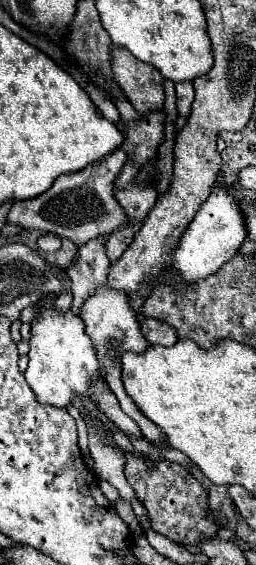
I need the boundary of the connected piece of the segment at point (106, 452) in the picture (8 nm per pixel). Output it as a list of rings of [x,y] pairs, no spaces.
[[[74,398],[72,405],[80,409],[81,416],[86,423],[89,452],[91,452],[91,458],[95,462],[93,472],[97,474],[99,480],[107,480],[109,484],[113,484],[119,490],[119,496],[123,500],[127,500],[129,504],[133,504],[137,498],[133,496],[133,488],[129,486],[129,482],[127,482],[127,478],[123,474],[123,468],[125,468],[125,452],[121,452],[121,448],[101,444],[101,430],[90,419],[89,411],[84,407],[79,398]]]

